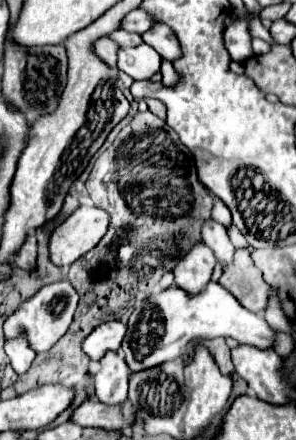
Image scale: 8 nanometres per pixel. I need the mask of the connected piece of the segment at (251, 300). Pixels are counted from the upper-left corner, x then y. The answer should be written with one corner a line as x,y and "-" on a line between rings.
239,249
235,253
235,261
223,267
219,283
223,283
223,287
249,311
261,313
267,307
271,287
255,267
249,249

